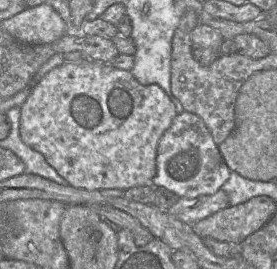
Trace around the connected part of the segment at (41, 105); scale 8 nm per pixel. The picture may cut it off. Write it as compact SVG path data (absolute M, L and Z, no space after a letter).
M95 60L64 62L41 78L20 107L19 132L21 141L42 154L68 185L87 191L126 191L136 186L152 185L157 172L159 140L177 114L173 102L160 86L141 85L130 71Z

